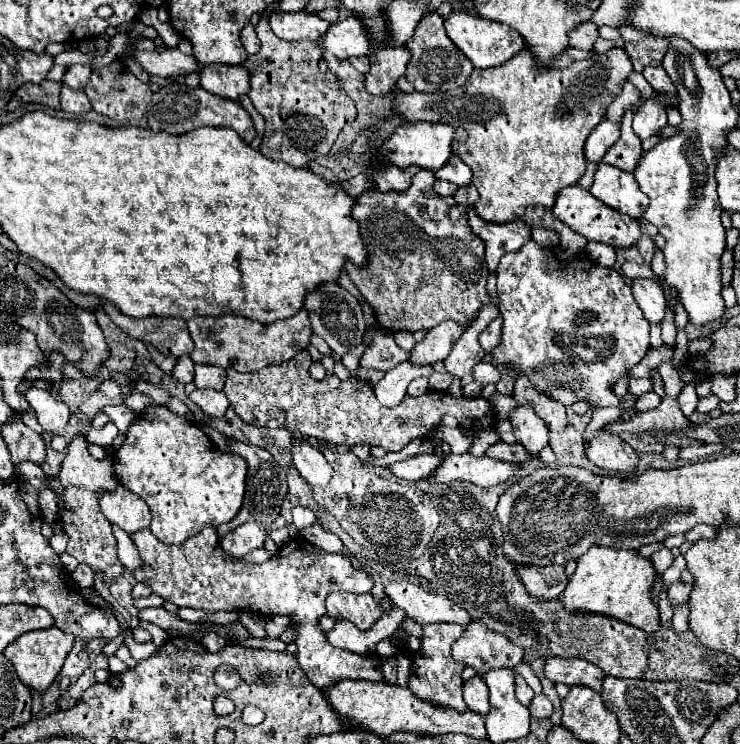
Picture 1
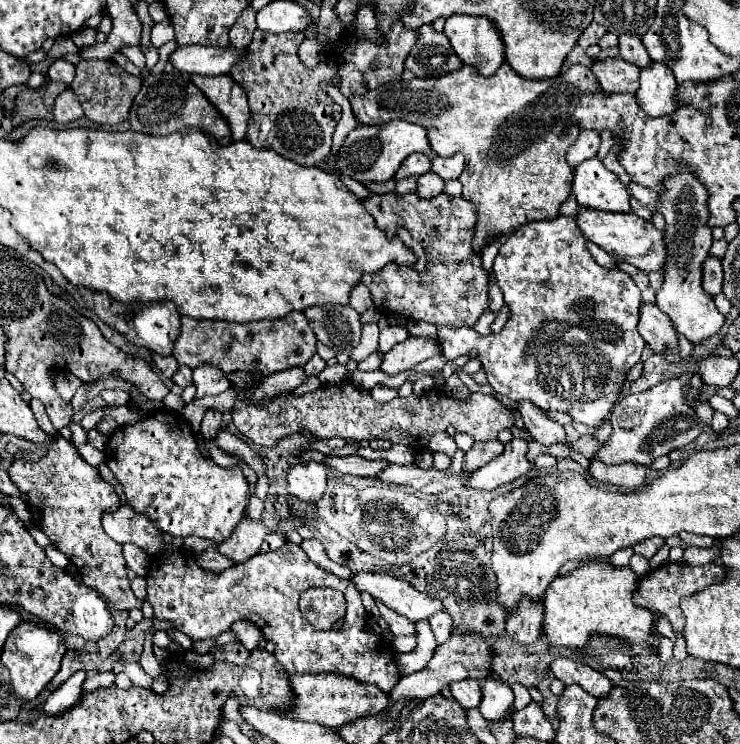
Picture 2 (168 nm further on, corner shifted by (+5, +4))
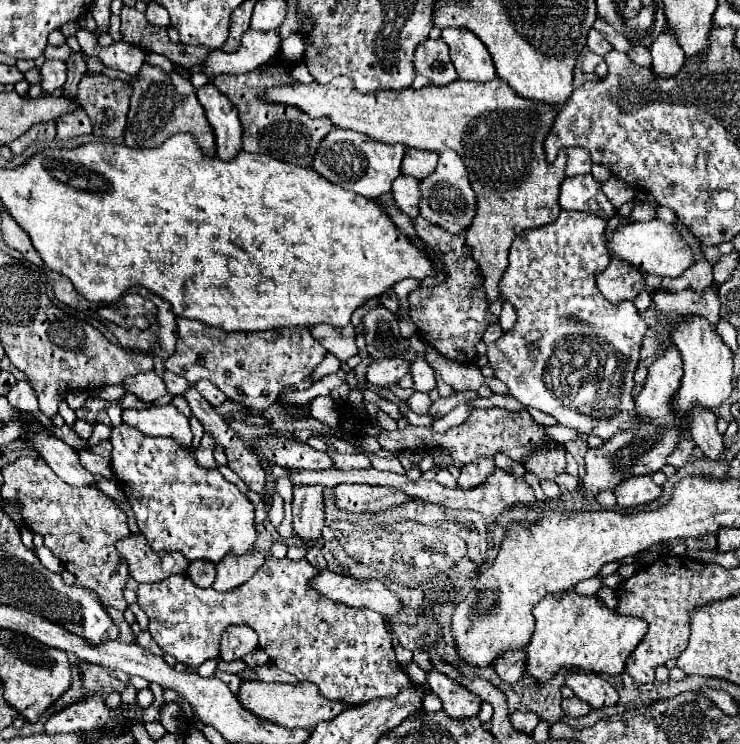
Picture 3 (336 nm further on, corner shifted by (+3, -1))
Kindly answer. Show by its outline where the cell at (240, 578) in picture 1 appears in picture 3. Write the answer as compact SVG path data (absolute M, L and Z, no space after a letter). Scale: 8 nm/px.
M267 557L267 561L247 583L229 593L219 593L211 587L197 589L187 575L173 575L159 583L139 585L137 603L149 617L149 633L155 643L165 653L173 655L179 663L185 663L195 669L207 659L219 657L219 639L227 625L247 625L253 627L253 631L257 633L259 647L269 655L271 663L295 675L299 681L315 683L325 699L341 701L345 705L361 705L379 697L393 699L401 689L411 687L413 683L395 659L391 645L391 629L385 625L385 617L371 609L351 609L347 605L333 603L321 597L307 585L317 573L319 571L307 559L291 561L287 557Z

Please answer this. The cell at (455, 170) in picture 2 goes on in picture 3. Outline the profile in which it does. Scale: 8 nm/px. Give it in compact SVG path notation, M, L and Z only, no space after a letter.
M443 151L439 153L439 163L431 175L419 181L421 189L421 201L419 201L419 215L427 219L427 223L443 227L451 235L459 235L461 231L469 229L475 211L477 211L477 199L475 191L471 189L471 183L467 179L465 165L461 157L455 151Z

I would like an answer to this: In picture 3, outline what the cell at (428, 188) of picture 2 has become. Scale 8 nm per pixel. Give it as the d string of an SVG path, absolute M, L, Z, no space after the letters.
M399 175L393 181L393 201L395 205L411 219L415 219L419 215L419 199L421 199L421 191L419 191L419 181L415 177L407 177L407 175Z

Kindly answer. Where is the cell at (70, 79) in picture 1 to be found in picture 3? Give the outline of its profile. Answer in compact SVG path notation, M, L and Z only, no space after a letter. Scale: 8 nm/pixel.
M47 59L47 61L43 63L43 67L39 69L43 91L53 93L55 89L63 87L63 83L65 83L65 71L67 71L67 67L65 67L63 61L59 61L59 59L51 59L51 61L49 61L49 59Z

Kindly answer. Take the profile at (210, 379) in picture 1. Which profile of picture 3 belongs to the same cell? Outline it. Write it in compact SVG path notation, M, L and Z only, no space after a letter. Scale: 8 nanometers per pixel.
M199 381L199 383L195 383L195 389L203 395L203 399L207 399L211 403L211 407L217 407L227 399L211 381Z

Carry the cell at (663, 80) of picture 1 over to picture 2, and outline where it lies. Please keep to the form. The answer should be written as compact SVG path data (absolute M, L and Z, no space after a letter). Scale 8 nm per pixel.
M621 34L619 36L619 46L621 46L621 58L639 66L639 68L645 68L645 66L651 66L651 58L645 50L645 46L641 44L641 38L637 34Z

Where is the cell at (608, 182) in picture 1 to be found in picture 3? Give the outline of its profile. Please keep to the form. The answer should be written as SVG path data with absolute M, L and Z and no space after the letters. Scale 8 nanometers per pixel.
M577 175L567 177L561 183L559 193L561 209L575 209L575 211L595 211L603 219L615 215L615 207L609 203L605 193L601 191L601 183L593 179L593 175Z

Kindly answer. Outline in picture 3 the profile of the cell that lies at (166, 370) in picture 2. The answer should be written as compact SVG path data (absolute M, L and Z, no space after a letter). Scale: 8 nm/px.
M165 371L163 381L165 381L165 387L167 387L167 391L169 391L171 395L183 395L183 393L185 393L185 389L187 389L187 387L191 387L185 379L181 379L181 377L177 377L177 375L169 373L169 371Z

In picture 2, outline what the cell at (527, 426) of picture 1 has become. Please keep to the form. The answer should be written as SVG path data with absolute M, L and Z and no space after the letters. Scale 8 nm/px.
M513 438L509 444L505 444L505 452L501 456L471 474L467 486L479 490L495 490L497 486L523 476L529 468L531 462L527 458L527 440Z

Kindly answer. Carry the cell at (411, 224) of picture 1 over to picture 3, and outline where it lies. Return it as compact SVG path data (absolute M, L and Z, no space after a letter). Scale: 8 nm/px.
M417 217L413 221L419 237L435 251L435 255L439 257L439 261L443 261L443 265L449 269L447 279L443 281L443 287L423 287L423 289L415 289L413 293L409 293L409 315L413 319L413 323L417 325L419 333L425 337L425 341L435 347L441 355L445 355L451 361L457 363L473 363L477 357L477 349L475 345L481 341L483 331L491 325L497 323L497 317L487 313L487 299L483 297L483 285L481 285L481 275L479 275L479 267L477 263L471 259L471 251L465 247L465 235L451 235L447 231L443 231L441 227L429 225L425 219Z

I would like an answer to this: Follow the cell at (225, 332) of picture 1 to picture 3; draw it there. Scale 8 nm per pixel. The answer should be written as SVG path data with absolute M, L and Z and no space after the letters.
M177 317L177 329L177 349L165 361L165 369L185 377L189 383L207 379L223 391L229 401L255 411L265 411L285 387L297 385L309 377L327 355L305 327L263 333L225 333L203 325L201 321Z

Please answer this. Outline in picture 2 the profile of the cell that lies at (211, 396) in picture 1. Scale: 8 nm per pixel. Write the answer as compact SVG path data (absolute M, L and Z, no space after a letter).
M209 408L203 416L203 422L201 422L201 434L205 438L215 438L219 432L219 424L221 424L221 412Z

